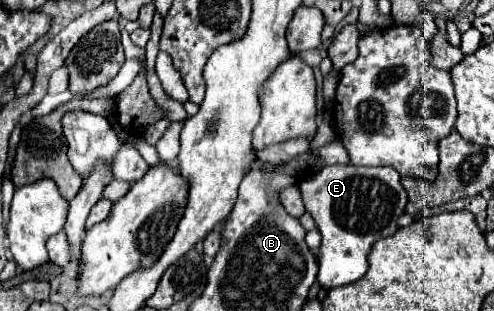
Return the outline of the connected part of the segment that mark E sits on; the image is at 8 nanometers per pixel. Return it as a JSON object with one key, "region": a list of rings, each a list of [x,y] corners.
{"region":[[[325,166],[323,170],[297,182],[305,208],[313,216],[323,240],[319,246],[317,280],[331,290],[357,282],[365,276],[367,254],[381,234],[397,232],[397,218],[405,212],[407,192],[399,182],[399,172],[391,166]]]}

